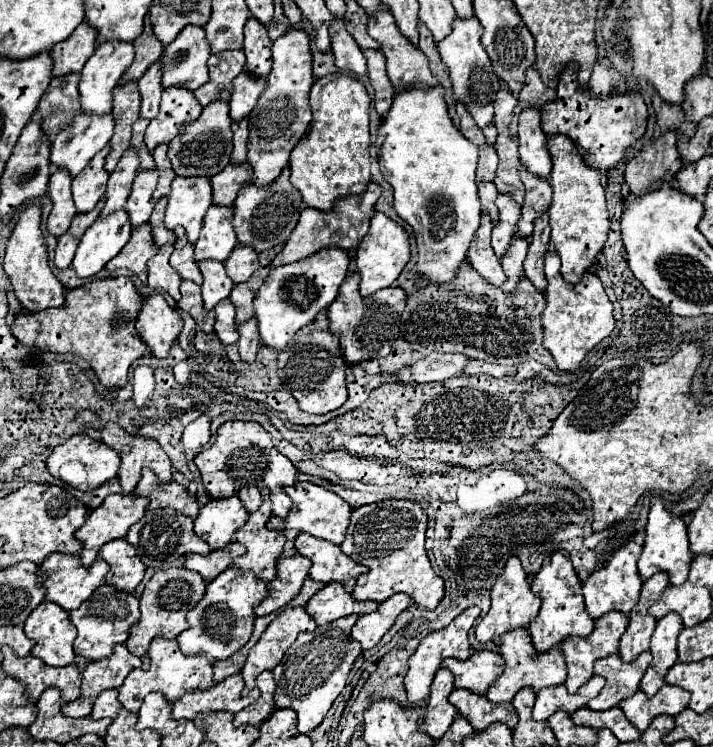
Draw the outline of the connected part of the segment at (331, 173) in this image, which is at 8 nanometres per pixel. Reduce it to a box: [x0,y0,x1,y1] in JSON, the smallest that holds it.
[291,73,371,211]

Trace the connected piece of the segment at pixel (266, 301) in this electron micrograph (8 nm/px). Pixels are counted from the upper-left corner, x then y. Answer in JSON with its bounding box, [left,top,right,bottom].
[255,247,349,349]

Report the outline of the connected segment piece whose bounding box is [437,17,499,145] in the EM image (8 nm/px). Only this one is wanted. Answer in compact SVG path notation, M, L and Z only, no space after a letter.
M455 17L451 33L437 43L437 49L439 49L441 61L449 69L449 77L453 83L453 97L467 105L475 123L483 129L487 141L493 145L497 139L497 129L493 125L493 101L499 89L499 77L495 77L491 69L491 61L485 49L481 47L481 33L483 33L483 27L475 17L469 17L469 19Z

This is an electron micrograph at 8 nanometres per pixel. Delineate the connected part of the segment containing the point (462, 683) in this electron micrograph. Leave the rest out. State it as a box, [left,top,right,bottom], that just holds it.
[443,651,503,693]

